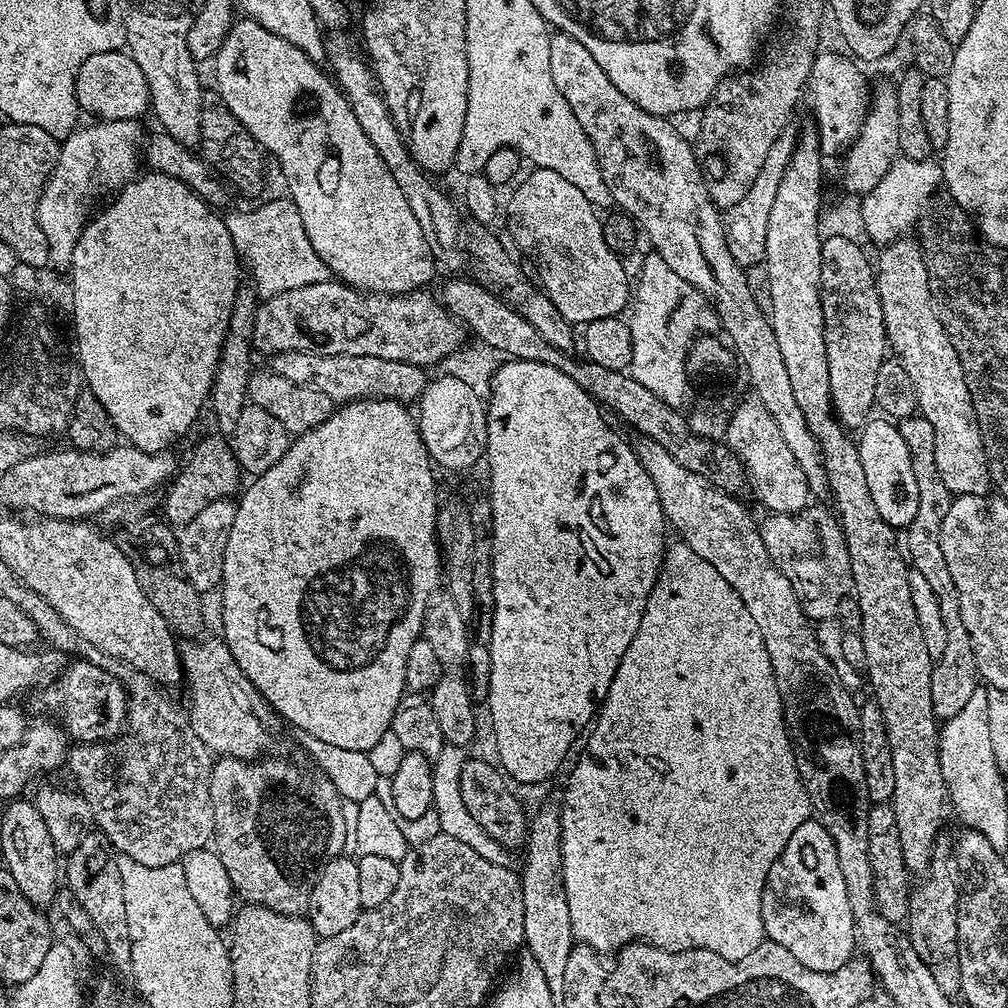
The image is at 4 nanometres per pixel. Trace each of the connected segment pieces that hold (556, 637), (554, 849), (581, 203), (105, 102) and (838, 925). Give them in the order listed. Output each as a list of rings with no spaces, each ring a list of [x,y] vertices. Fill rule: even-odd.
[[[509,358],[509,359],[508,359],[508,360],[507,360],[507,361],[506,361],[506,362],[505,362],[505,364],[504,364],[504,365],[503,365],[503,366],[501,366],[501,368],[500,368],[500,369],[498,369],[498,370],[497,370],[497,372],[496,372],[496,373],[495,373],[495,374],[494,374],[494,376],[493,376],[493,382],[492,382],[492,396],[491,396],[491,398],[490,398],[490,399],[489,399],[489,400],[488,400],[488,402],[487,402],[487,403],[486,403],[486,411],[487,411],[487,413],[488,413],[488,450],[487,450],[487,453],[486,453],[486,465],[487,465],[487,464],[488,464],[488,476],[489,476],[489,478],[490,478],[490,479],[492,479],[492,492],[491,492],[491,491],[490,491],[490,499],[491,499],[491,502],[492,502],[492,573],[493,573],[493,574],[494,574],[494,618],[493,618],[493,619],[492,619],[492,631],[491,631],[491,633],[490,633],[490,647],[489,647],[489,650],[488,650],[488,661],[490,661],[490,662],[491,662],[491,664],[492,664],[492,665],[491,665],[491,666],[490,666],[490,682],[489,682],[489,683],[488,683],[488,698],[487,698],[487,701],[486,701],[486,707],[488,707],[488,716],[489,716],[489,718],[490,718],[490,719],[492,719],[492,732],[493,732],[493,734],[494,734],[494,735],[496,735],[496,752],[497,752],[497,754],[498,754],[498,755],[500,755],[500,760],[499,760],[499,759],[498,759],[498,764],[499,764],[499,767],[500,767],[500,768],[501,768],[501,769],[502,769],[502,771],[503,771],[503,773],[504,773],[504,775],[505,775],[505,777],[507,777],[507,779],[508,779],[508,780],[509,780],[509,781],[512,781],[512,782],[515,782],[515,780],[517,780],[517,782],[518,782],[518,783],[520,783],[520,784],[544,784],[544,783],[546,783],[546,782],[547,782],[547,780],[548,780],[548,779],[550,779],[550,778],[551,778],[551,776],[552,776],[552,775],[554,775],[554,774],[555,774],[555,772],[556,772],[556,771],[558,771],[558,770],[559,770],[559,768],[560,768],[560,767],[562,767],[562,766],[563,766],[563,764],[564,764],[564,759],[566,759],[566,758],[567,758],[567,756],[568,756],[568,751],[570,751],[570,750],[571,750],[571,748],[572,748],[572,743],[574,743],[574,742],[575,742],[575,740],[576,740],[576,739],[578,739],[578,738],[579,738],[579,736],[580,736],[580,731],[582,731],[582,732],[581,732],[581,736],[582,736],[582,733],[583,733],[583,732],[584,732],[584,731],[585,731],[585,729],[587,729],[587,728],[588,728],[588,727],[589,727],[589,725],[591,725],[591,724],[592,724],[592,723],[593,723],[593,720],[594,720],[594,717],[595,717],[595,715],[596,715],[596,713],[597,713],[597,711],[598,711],[598,709],[599,709],[599,707],[600,707],[600,703],[602,703],[602,701],[604,701],[604,699],[605,699],[605,698],[606,698],[606,694],[607,694],[607,693],[608,693],[608,691],[609,691],[609,690],[610,690],[610,682],[614,682],[614,670],[618,670],[618,662],[622,662],[622,654],[626,654],[626,646],[630,646],[630,642],[634,642],[634,634],[638,634],[638,626],[639,626],[639,624],[641,624],[641,622],[642,622],[642,614],[643,614],[643,613],[644,613],[644,611],[645,611],[645,610],[646,610],[646,602],[647,602],[647,601],[648,601],[648,599],[649,599],[649,598],[650,598],[650,594],[651,594],[651,593],[652,593],[652,591],[653,591],[653,590],[654,590],[654,586],[655,586],[655,585],[656,585],[656,579],[657,579],[657,578],[658,578],[658,574],[659,574],[659,573],[660,573],[660,564],[661,564],[661,563],[662,563],[662,561],[664,561],[664,549],[665,549],[665,547],[666,547],[666,539],[665,539],[665,540],[664,540],[664,528],[665,528],[665,532],[666,532],[666,521],[665,521],[665,518],[664,518],[664,511],[663,511],[663,510],[662,510],[662,506],[661,506],[661,505],[660,505],[660,503],[659,503],[659,502],[658,502],[658,490],[654,490],[654,482],[650,482],[650,474],[646,474],[646,470],[642,470],[642,462],[638,462],[638,458],[637,458],[637,457],[636,457],[636,451],[634,451],[634,450],[633,450],[633,448],[632,448],[632,445],[631,445],[631,443],[629,443],[629,441],[628,441],[628,440],[627,440],[627,439],[626,439],[626,440],[625,440],[625,441],[624,441],[624,440],[623,440],[623,438],[622,438],[622,437],[620,437],[620,436],[619,436],[619,434],[618,434],[618,433],[616,433],[616,432],[615,432],[615,430],[614,430],[614,429],[612,429],[612,428],[611,428],[611,426],[610,426],[610,425],[608,425],[608,424],[607,424],[607,422],[606,422],[606,421],[604,421],[604,416],[605,416],[605,413],[604,413],[604,412],[603,412],[603,411],[602,411],[602,408],[601,408],[601,405],[599,405],[599,404],[597,404],[597,403],[596,403],[596,400],[595,400],[595,399],[594,399],[594,398],[593,398],[593,397],[592,397],[592,396],[591,396],[591,395],[590,395],[590,394],[586,394],[586,390],[582,390],[582,386],[578,386],[578,382],[574,382],[574,378],[570,378],[570,376],[569,376],[569,375],[567,375],[567,374],[564,374],[564,373],[562,373],[562,371],[561,371],[561,370],[558,370],[558,369],[555,369],[555,368],[554,368],[554,366],[548,366],[548,365],[543,365],[543,364],[542,364],[542,362],[530,362],[530,361],[522,361],[522,360],[516,360],[516,359],[511,359],[511,358]]]
[[[544,804],[536,813],[531,813],[528,821],[528,834],[526,837],[526,849],[528,853],[524,856],[524,872],[519,873],[520,885],[522,886],[522,906],[524,907],[524,944],[526,945],[527,955],[534,958],[534,962],[538,962],[538,970],[542,970],[542,974],[546,978],[546,986],[550,988],[552,1001],[557,1006],[563,1005],[564,1002],[564,975],[566,974],[566,958],[570,958],[570,950],[574,946],[574,937],[572,934],[572,923],[570,922],[570,906],[566,906],[566,890],[564,889],[564,875],[562,874],[562,852],[560,850],[560,805]]]
[[[545,168],[532,171],[511,194],[506,206],[508,230],[521,252],[528,256],[537,272],[537,281],[555,308],[571,324],[585,324],[598,318],[621,315],[630,302],[631,287],[619,253],[610,250],[602,233],[602,218],[594,204],[578,188]]]
[[[124,50],[92,54],[90,58],[86,58],[86,62],[82,62],[76,75],[76,101],[81,113],[88,115],[89,112],[97,121],[140,120],[143,112],[147,113],[150,108],[148,83],[142,74],[142,66],[138,66],[138,62],[134,62],[134,58]]]
[[[819,820],[802,822],[790,834],[790,842],[786,842],[774,866],[770,866],[762,890],[762,922],[765,937],[790,950],[810,970],[833,972],[853,959],[858,948],[854,914],[850,914],[834,840]]]

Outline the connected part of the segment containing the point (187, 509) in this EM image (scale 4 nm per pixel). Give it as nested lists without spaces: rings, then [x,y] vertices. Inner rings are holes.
[[[212,434],[205,440],[200,440],[196,444],[196,449],[188,456],[188,461],[179,465],[178,471],[174,479],[167,485],[168,493],[164,496],[164,516],[173,529],[178,530],[182,526],[186,526],[186,522],[190,522],[190,518],[194,518],[194,514],[198,514],[198,510],[202,510],[202,506],[206,506],[212,500],[227,500],[235,497],[241,491],[240,476],[242,477],[242,469],[240,463],[236,461],[236,456],[232,452],[232,445],[223,435]]]

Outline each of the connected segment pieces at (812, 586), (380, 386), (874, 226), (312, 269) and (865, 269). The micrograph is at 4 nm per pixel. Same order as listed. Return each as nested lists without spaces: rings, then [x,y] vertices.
[[[809,503],[808,507],[795,514],[769,515],[768,529],[765,527],[762,532],[768,557],[790,580],[802,610],[812,622],[830,619],[853,591],[850,554],[846,550],[844,531],[835,511],[820,504],[823,503]]]
[[[278,352],[271,357],[270,370],[278,378],[287,378],[294,386],[310,386],[322,390],[333,405],[343,406],[353,400],[398,400],[419,401],[426,387],[425,369],[418,364],[390,362],[386,358],[366,358],[365,356],[339,356],[338,354],[318,354],[317,352]]]
[[[897,157],[890,168],[886,170],[885,177],[882,178],[870,194],[861,197],[861,212],[866,232],[871,241],[883,246],[890,244],[896,239],[901,239],[911,227],[912,229],[917,225],[923,210],[929,205],[929,202],[935,197],[934,193],[937,189],[940,190],[943,185],[943,165],[935,159],[906,159],[904,157]]]
[[[287,199],[262,205],[252,214],[252,220],[244,212],[230,212],[223,217],[224,225],[234,242],[237,255],[245,260],[252,274],[253,287],[262,298],[277,296],[286,290],[301,286],[317,285],[331,279],[331,272],[314,246],[306,238],[301,215]]]
[[[826,238],[820,249],[820,301],[824,315],[826,362],[830,366],[832,408],[845,429],[859,430],[873,415],[876,403],[874,381],[878,379],[878,366],[882,366],[890,348],[876,285],[876,269],[864,255],[862,246],[847,238]]]

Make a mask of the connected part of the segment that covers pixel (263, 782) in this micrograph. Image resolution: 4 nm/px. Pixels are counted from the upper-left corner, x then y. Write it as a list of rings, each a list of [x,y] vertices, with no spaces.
[[[221,756],[212,765],[210,774],[210,802],[214,802],[214,851],[220,856],[222,865],[226,868],[233,884],[235,895],[244,904],[257,904],[263,908],[274,910],[278,914],[287,916],[304,916],[308,910],[308,899],[310,890],[314,890],[314,882],[318,882],[320,872],[326,866],[328,860],[344,852],[344,844],[350,839],[347,836],[346,825],[342,818],[343,800],[335,789],[335,786],[323,774],[311,776],[308,772],[303,772],[296,764],[291,764],[288,760],[268,760],[272,758],[261,758],[258,760],[239,760],[233,756]]]

